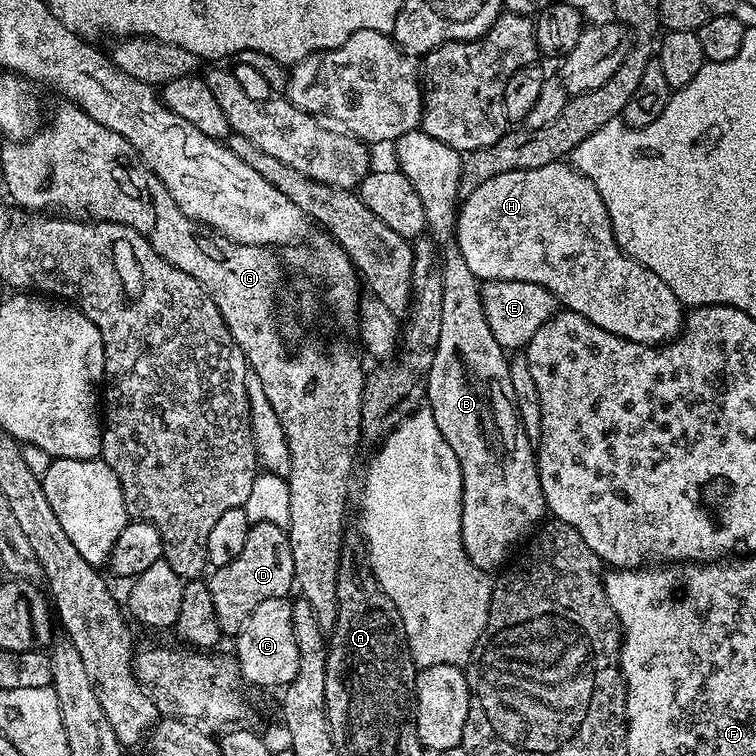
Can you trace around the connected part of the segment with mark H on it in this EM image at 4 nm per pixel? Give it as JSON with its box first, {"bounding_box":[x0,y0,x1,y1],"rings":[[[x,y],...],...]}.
{"bounding_box":[456,162,685,346],"rings":[[[557,162],[534,170],[510,170],[506,174],[498,174],[494,178],[482,182],[478,186],[478,190],[474,190],[474,194],[463,197],[462,203],[459,205],[456,241],[462,250],[462,258],[466,258],[466,266],[481,282],[490,280],[534,282],[538,286],[550,290],[550,294],[556,297],[557,301],[567,311],[582,314],[582,318],[594,322],[594,326],[598,326],[615,336],[626,338],[630,342],[659,346],[668,343],[669,340],[675,340],[680,334],[685,318],[680,299],[676,297],[674,290],[670,290],[670,286],[666,286],[666,282],[662,282],[662,278],[658,278],[658,274],[654,274],[646,266],[642,266],[637,260],[630,258],[620,249],[614,238],[614,230],[610,226],[606,202],[602,202],[602,196],[598,194],[594,184],[582,173],[576,171],[571,163]]]}

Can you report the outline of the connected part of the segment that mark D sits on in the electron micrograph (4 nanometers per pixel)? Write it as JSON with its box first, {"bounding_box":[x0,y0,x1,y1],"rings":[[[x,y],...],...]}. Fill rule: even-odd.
{"bounding_box":[207,521,296,638],"rings":[[[258,521],[253,523],[246,534],[246,546],[242,546],[238,558],[234,562],[226,562],[226,566],[215,569],[207,577],[208,589],[211,597],[214,598],[214,614],[218,614],[218,624],[221,633],[225,637],[234,638],[244,628],[244,623],[266,602],[266,598],[285,598],[288,591],[293,591],[296,575],[294,574],[294,557],[290,554],[290,542],[287,531],[283,527],[275,525],[270,521]]]}

